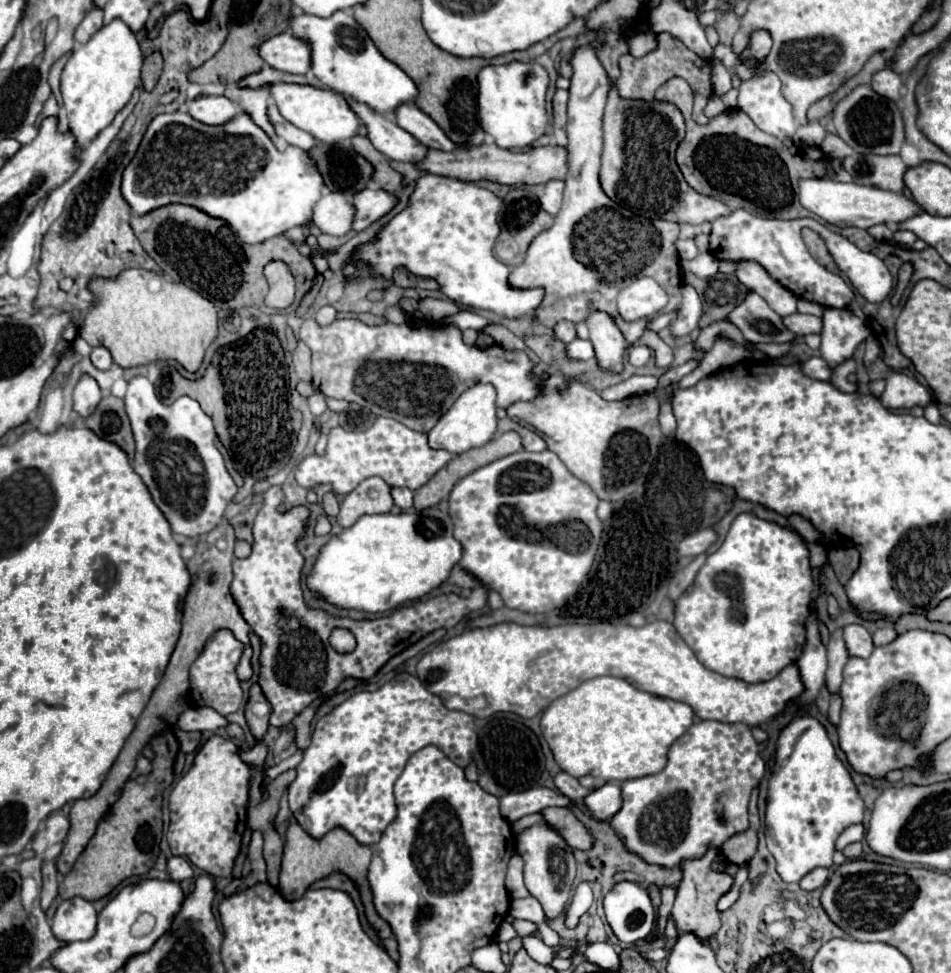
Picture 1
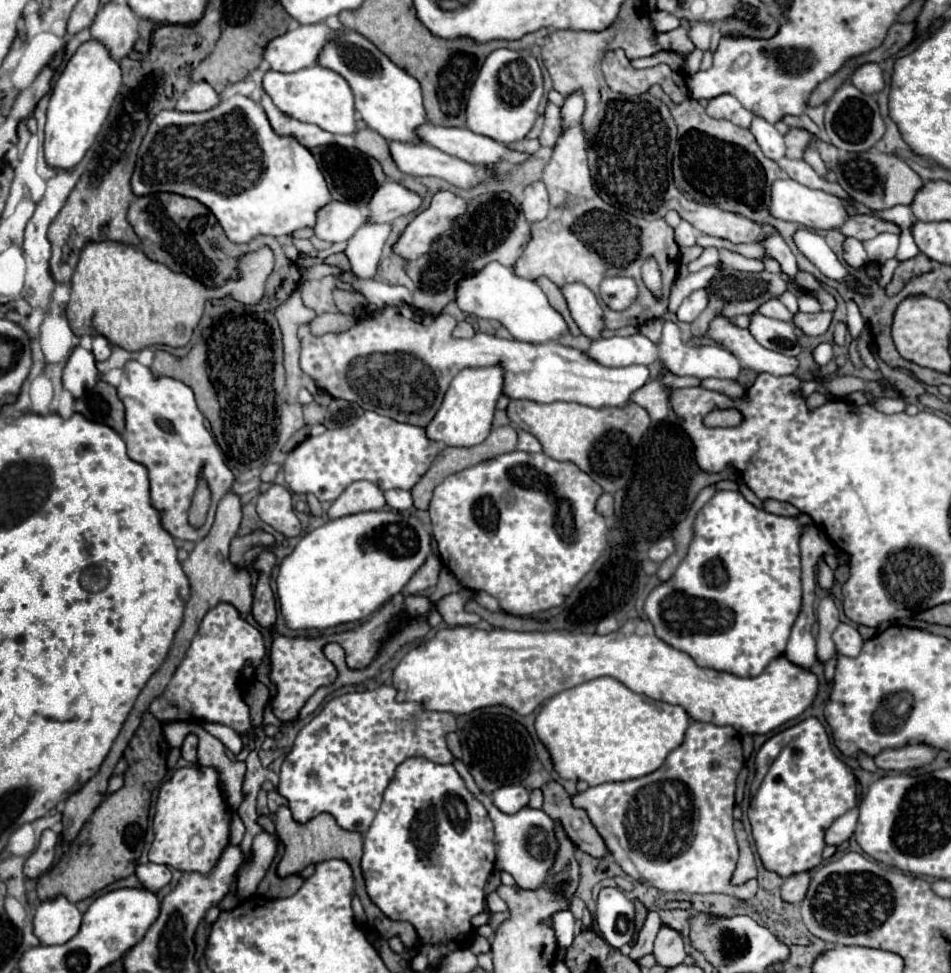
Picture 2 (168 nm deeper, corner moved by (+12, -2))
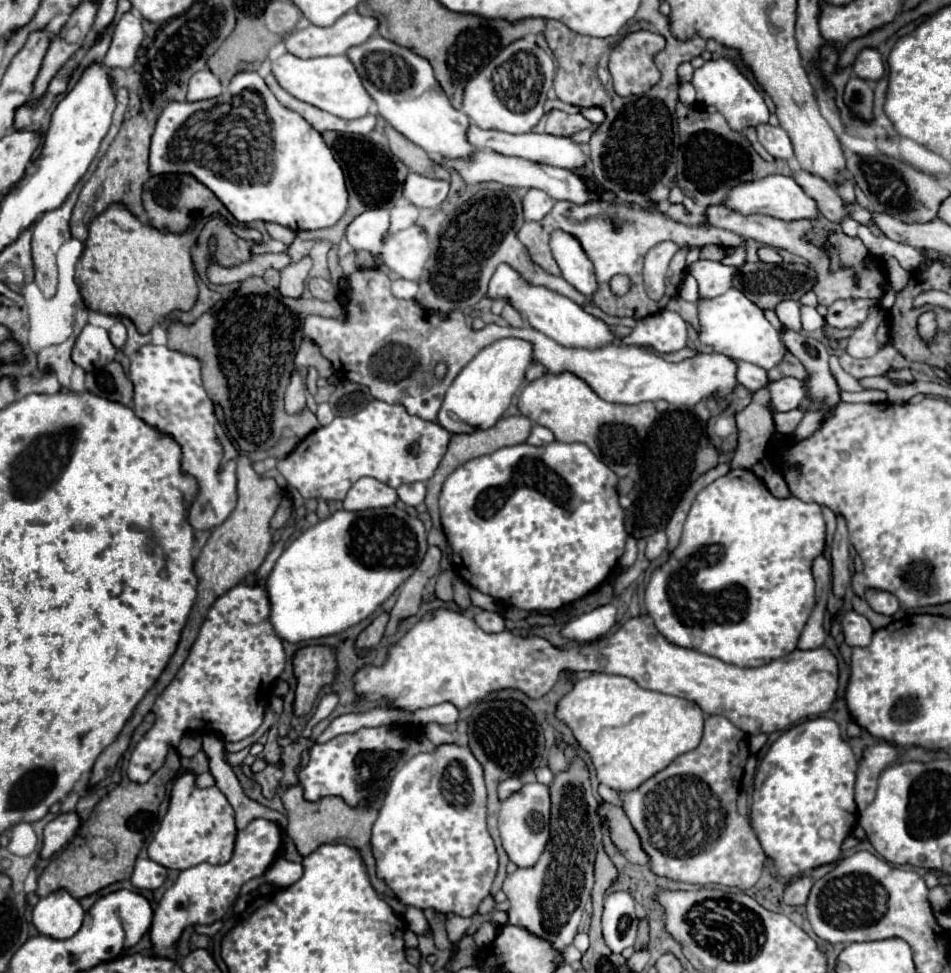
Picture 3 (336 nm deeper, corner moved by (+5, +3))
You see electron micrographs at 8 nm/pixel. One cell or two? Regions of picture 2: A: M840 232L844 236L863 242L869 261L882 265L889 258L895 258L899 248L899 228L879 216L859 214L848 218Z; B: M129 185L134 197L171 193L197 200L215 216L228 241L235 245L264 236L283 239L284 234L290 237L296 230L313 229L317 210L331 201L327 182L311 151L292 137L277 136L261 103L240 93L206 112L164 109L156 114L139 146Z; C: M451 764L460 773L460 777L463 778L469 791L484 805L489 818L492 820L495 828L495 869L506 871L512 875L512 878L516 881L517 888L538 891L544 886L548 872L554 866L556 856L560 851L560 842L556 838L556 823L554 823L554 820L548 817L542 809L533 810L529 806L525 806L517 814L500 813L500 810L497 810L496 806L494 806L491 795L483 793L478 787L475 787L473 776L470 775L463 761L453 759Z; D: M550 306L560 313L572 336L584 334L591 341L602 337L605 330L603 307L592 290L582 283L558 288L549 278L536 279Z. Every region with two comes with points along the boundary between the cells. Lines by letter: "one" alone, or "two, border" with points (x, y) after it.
A: two, border (898, 234), (883, 231), (863, 242)
B: one
C: one
D: two, border (561, 289), (560, 291), (565, 300), (567, 310), (581, 332)

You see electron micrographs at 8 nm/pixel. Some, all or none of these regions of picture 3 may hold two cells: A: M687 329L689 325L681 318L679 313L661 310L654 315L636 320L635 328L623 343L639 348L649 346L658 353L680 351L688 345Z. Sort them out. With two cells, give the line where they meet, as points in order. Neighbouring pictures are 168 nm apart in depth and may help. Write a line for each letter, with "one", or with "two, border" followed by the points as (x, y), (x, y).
A: one

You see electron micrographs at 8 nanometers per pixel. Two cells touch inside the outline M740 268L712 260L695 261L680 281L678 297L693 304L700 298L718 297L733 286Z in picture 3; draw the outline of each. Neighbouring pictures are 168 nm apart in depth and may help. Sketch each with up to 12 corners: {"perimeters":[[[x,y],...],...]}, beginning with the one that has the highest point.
{"perimeters":[[[698,260],[687,268],[700,298],[713,298],[733,286],[740,268]],[[687,271],[678,297],[693,304],[700,299],[697,280]]]}

